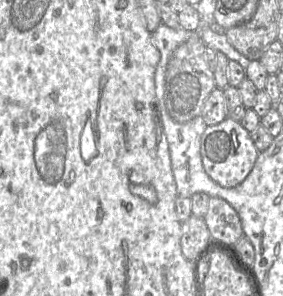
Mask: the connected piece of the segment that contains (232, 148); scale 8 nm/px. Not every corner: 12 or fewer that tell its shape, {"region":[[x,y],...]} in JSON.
{"region":[[231,118],[207,126],[204,169],[225,188],[241,184],[259,154]]}

